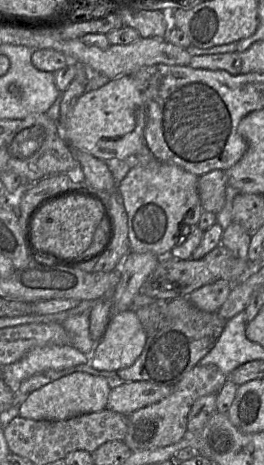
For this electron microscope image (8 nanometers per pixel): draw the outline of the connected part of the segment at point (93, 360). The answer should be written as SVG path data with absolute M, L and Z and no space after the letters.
M134 310L116 313L102 338L93 344L88 363L97 371L117 372L130 367L142 353L147 337Z

